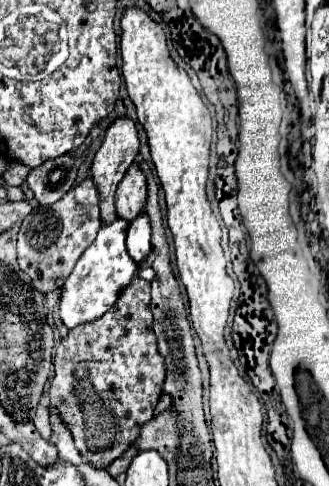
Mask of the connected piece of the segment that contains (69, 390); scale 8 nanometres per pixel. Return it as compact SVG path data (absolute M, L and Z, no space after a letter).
M136 277L132 279L132 285L128 285L120 293L116 307L112 307L108 315L102 315L100 319L96 319L96 323L88 323L84 327L68 331L68 335L56 349L54 379L48 387L50 403L58 409L62 421L70 427L76 449L94 467L106 467L114 459L118 459L134 443L142 423L146 423L154 415L154 407L158 403L158 397L162 395L166 367L162 355L158 353L152 325L154 317L150 311L150 283Z

